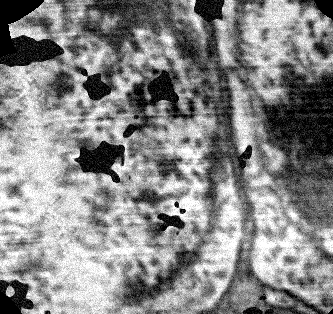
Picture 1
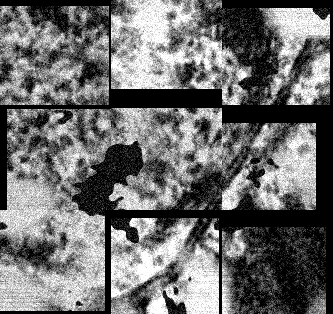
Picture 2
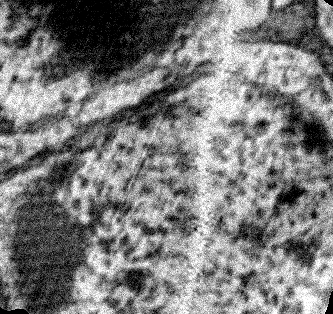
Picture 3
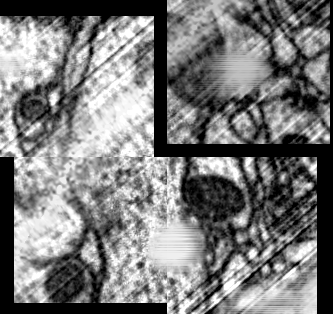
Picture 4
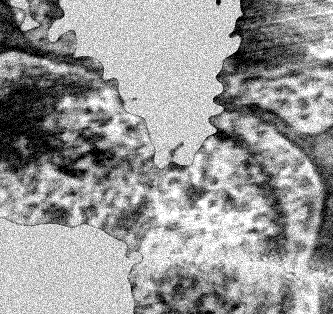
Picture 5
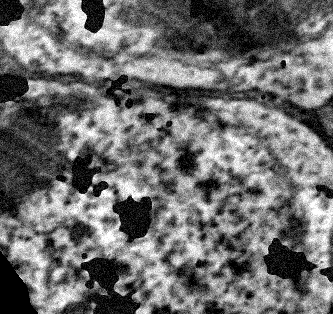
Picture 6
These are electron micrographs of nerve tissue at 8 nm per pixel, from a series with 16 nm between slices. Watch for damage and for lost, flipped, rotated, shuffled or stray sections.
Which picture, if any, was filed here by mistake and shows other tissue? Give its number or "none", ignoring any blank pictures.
4

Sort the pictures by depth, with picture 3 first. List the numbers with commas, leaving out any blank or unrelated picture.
3, 6, 5, 1, 2

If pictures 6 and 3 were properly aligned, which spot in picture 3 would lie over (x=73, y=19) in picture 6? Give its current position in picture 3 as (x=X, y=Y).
(x=11, y=106)

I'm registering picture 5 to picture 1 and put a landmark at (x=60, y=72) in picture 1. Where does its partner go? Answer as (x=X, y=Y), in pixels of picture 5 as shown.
(x=43, y=212)

